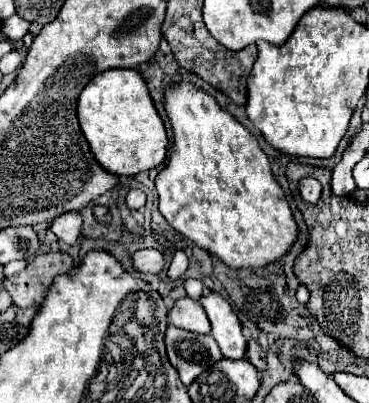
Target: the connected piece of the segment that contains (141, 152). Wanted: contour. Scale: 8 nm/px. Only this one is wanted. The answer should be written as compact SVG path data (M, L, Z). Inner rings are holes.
M109 69L95 75L79 95L77 119L97 163L117 177L133 177L165 161L167 133L135 69Z

